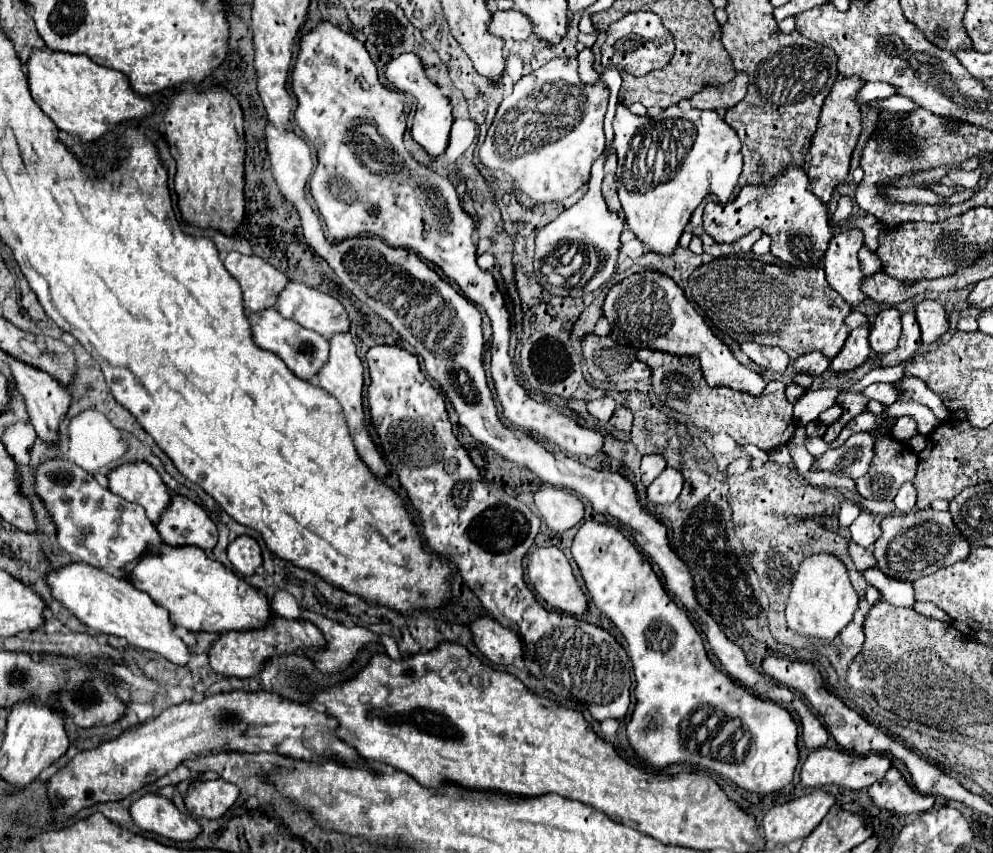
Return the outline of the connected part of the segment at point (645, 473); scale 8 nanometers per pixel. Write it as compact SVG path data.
M643 456L641 460L641 482L643 486L649 486L663 470L665 470L665 460L661 456Z

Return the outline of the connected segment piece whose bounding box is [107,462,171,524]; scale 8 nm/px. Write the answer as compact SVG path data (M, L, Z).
M125 462L113 468L109 474L109 490L129 502L145 508L147 518L157 524L161 512L169 504L171 496L159 474L143 462Z

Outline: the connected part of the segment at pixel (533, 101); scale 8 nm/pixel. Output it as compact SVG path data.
M555 58L539 70L523 76L509 96L503 98L487 138L481 146L481 162L485 168L507 172L521 192L539 202L555 202L571 196L591 176L593 162L605 150L603 118L607 112L609 88L605 84L583 84L577 74L577 58Z

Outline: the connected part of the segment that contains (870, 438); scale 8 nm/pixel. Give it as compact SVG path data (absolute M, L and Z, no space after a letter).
M883 422L875 428L875 432L857 432L843 446L827 450L815 460L813 466L857 480L859 476L867 474L867 468L871 468L871 460L875 458L873 446L879 436L887 436Z

